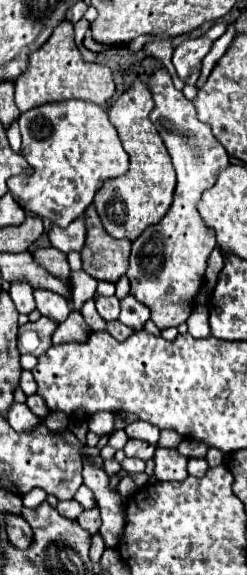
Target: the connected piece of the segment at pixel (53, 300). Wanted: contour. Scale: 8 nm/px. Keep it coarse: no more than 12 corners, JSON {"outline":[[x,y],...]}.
{"outline":[[33,290],[37,310],[61,322],[71,312],[67,300],[51,290]]}

